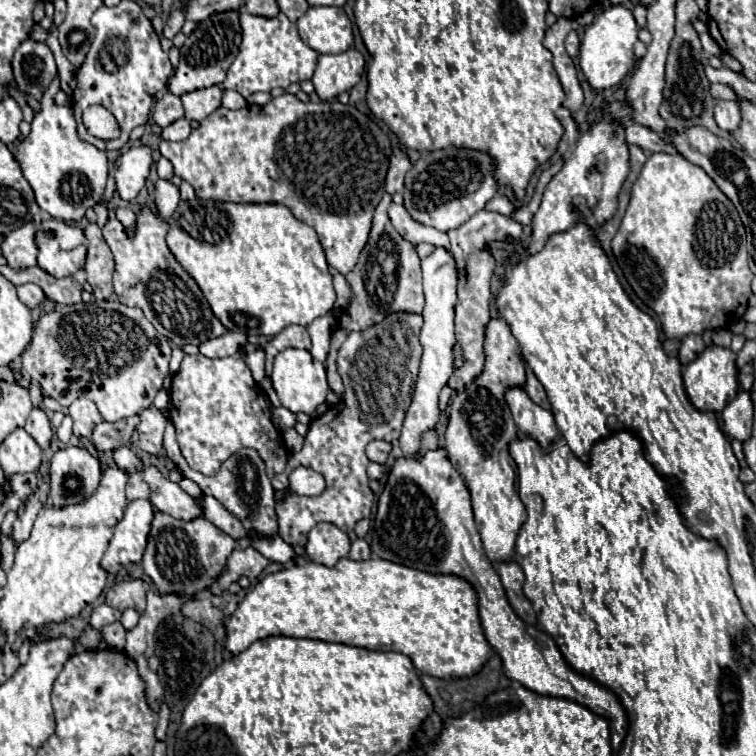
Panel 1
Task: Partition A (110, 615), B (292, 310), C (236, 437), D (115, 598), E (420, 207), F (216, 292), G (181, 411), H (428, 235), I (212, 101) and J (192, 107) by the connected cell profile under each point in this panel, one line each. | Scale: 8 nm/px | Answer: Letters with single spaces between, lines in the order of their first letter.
A
B F
C G
D
E
H
I J

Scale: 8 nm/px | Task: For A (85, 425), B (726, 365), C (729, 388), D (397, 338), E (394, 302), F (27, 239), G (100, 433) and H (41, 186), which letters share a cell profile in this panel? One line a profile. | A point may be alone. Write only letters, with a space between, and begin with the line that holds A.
A
B C
D
E
F
G
H

